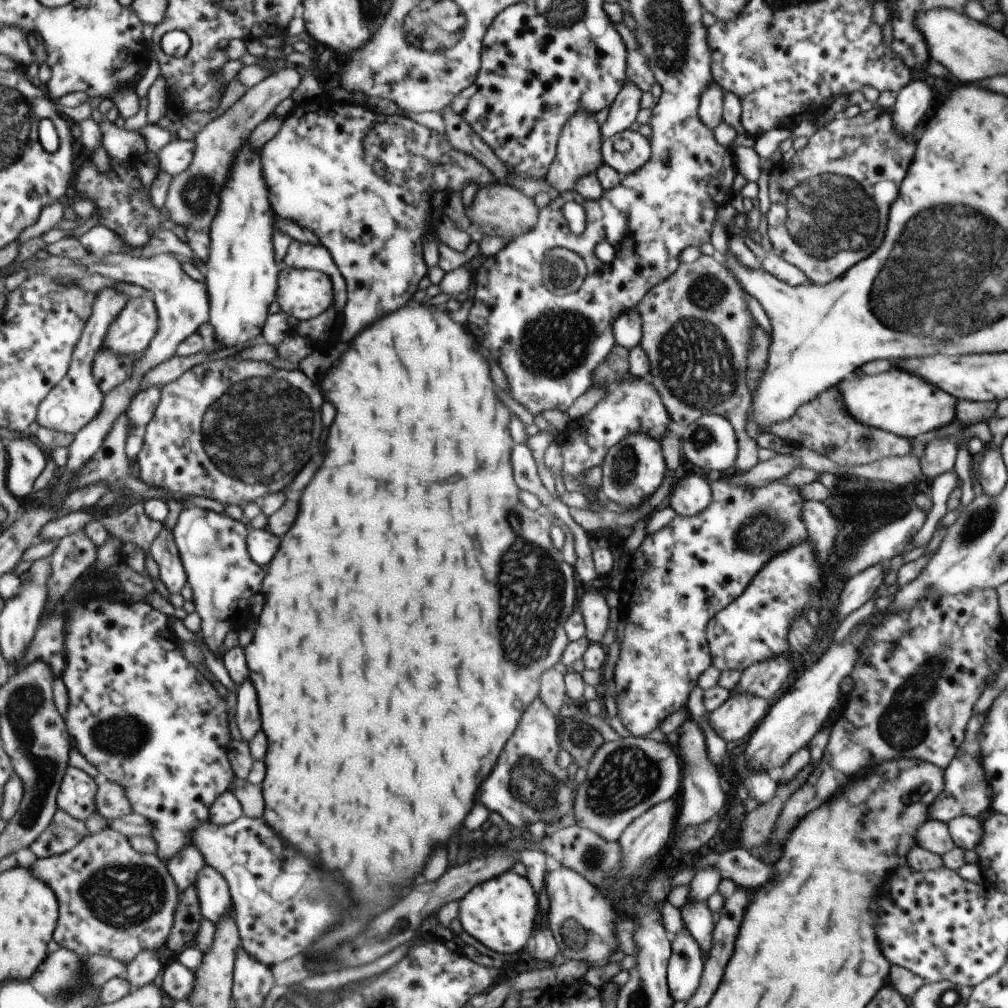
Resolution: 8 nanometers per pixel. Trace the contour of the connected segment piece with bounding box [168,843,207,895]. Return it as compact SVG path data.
M191 843L184 852L180 852L168 864L172 876L182 888L183 895L188 888L197 884L198 876L206 868L207 860L202 850L195 843Z

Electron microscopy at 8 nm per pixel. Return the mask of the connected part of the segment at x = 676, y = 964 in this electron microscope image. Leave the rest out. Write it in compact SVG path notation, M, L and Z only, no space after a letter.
M686 927L675 934L673 939L673 958L670 959L668 980L674 1000L686 1003L698 990L704 960L697 940L694 940L693 933L688 932Z

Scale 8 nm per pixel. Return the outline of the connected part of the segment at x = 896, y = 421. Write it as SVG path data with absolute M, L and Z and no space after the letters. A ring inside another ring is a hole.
M904 368L866 376L852 376L837 387L842 392L846 409L862 424L892 432L899 437L924 439L954 422L956 396L938 388L925 377L906 372Z

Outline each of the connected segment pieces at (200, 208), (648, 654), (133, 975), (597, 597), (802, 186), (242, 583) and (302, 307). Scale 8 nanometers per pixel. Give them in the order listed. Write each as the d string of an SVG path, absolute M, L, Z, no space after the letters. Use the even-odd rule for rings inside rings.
M285 68L269 76L258 86L249 89L246 94L234 103L224 116L221 116L206 126L198 135L198 150L196 150L196 160L194 164L184 172L173 177L166 209L170 212L170 221L184 224L191 228L192 232L208 232L211 234L214 220L218 218L220 206L222 206L222 190L226 188L234 162L238 160L238 154L249 142L249 138L254 134L254 130L268 120L274 110L288 100L302 86L303 71L301 68Z
M726 478L712 481L710 486L712 498L706 510L695 517L676 515L662 530L647 534L623 571L617 608L626 626L613 677L618 692L617 716L634 737L661 729L660 724L670 714L686 706L698 676L712 664L706 638L708 622L745 591L776 552L788 551L808 538L800 518L806 500L799 487L776 481L762 488L740 488Z
M142 952L136 960L129 964L126 977L132 982L132 990L140 990L149 984L161 981L166 965L160 960L158 952Z
M595 587L585 588L582 600L578 600L578 610L584 616L585 637L588 642L601 644L610 621L610 607L606 598Z
M873 106L870 111L861 112L853 118L846 118L840 112L824 128L818 129L793 159L774 163L769 171L771 204L766 222L772 252L797 266L810 282L817 285L832 283L854 264L872 255L874 248L882 242L888 210L900 194L900 184L912 164L916 142L912 134L898 134L893 116L880 110L880 107L876 110Z
M188 506L180 516L178 524L174 528L174 536L179 544L183 561L189 576L189 583L194 592L193 602L196 606L196 616L203 630L203 638L206 647L212 654L221 660L225 660L226 654L223 646L228 634L234 631L244 630L254 618L249 612L250 602L256 594L263 592L263 582L266 578L266 570L258 564L250 552L248 539L251 529L249 525L239 520L234 520L228 514L218 514L214 510L200 508L200 506Z
M284 267L278 301L283 311L299 321L317 319L336 304L336 285L327 272Z

